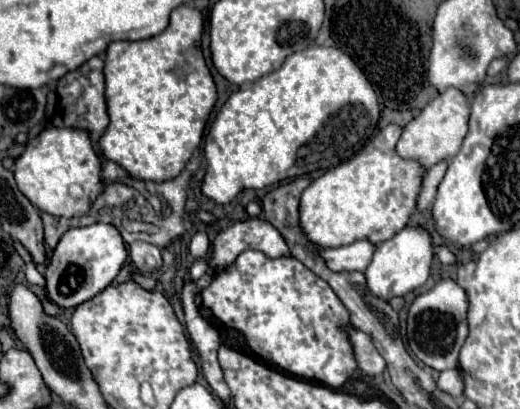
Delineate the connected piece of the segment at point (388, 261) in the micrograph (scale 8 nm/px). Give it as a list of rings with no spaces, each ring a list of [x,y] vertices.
[[[403,228],[399,234],[385,240],[375,250],[371,264],[365,270],[367,288],[375,298],[385,302],[389,302],[395,296],[405,296],[427,282],[431,262],[433,262],[431,236],[421,228]]]

